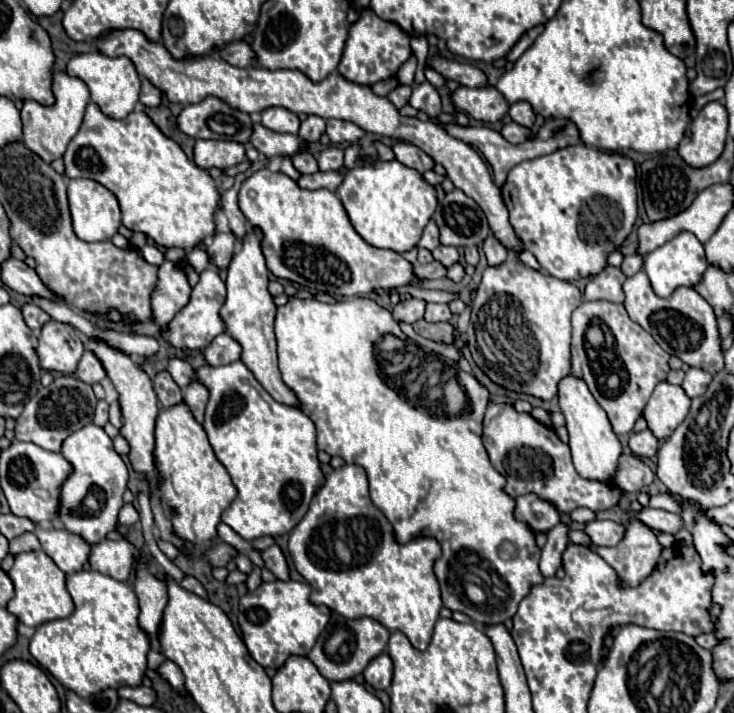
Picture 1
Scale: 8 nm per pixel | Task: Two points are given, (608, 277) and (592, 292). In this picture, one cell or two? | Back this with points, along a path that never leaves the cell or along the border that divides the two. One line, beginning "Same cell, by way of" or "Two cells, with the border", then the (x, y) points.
Same cell, by way of (600, 294)

